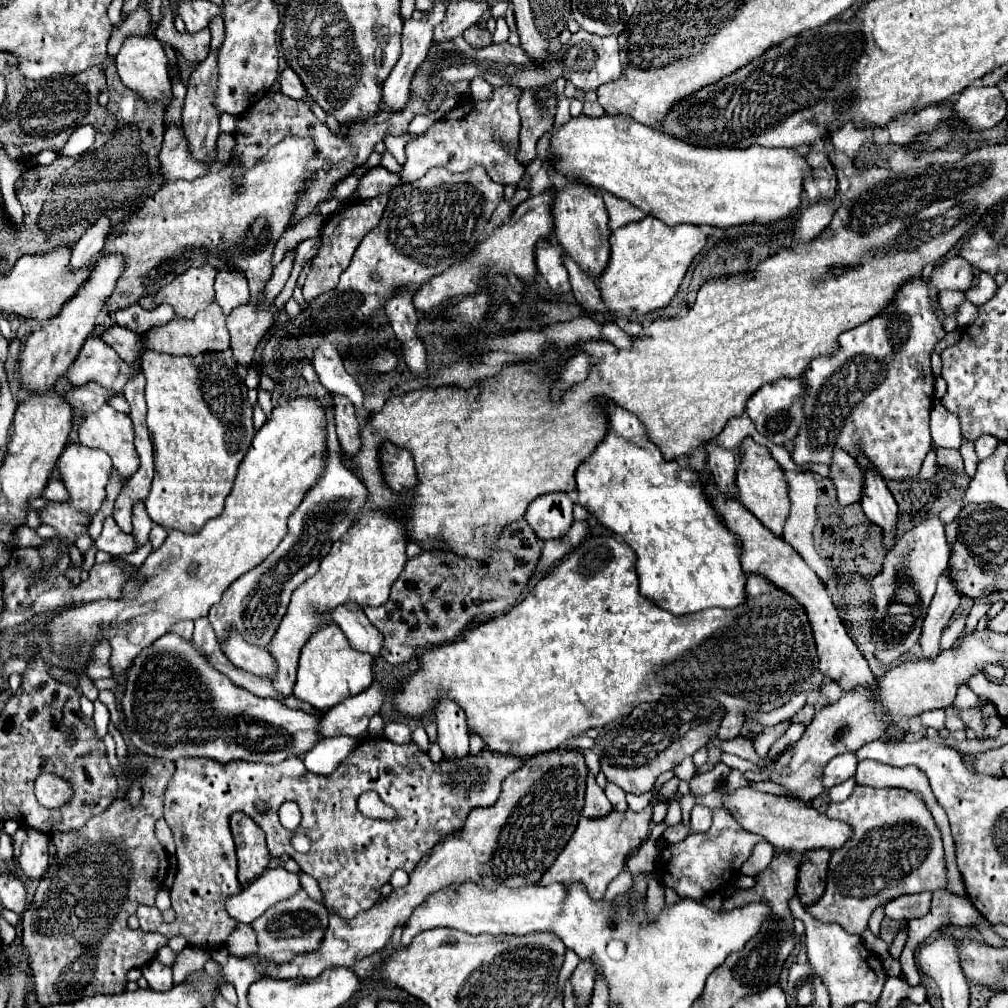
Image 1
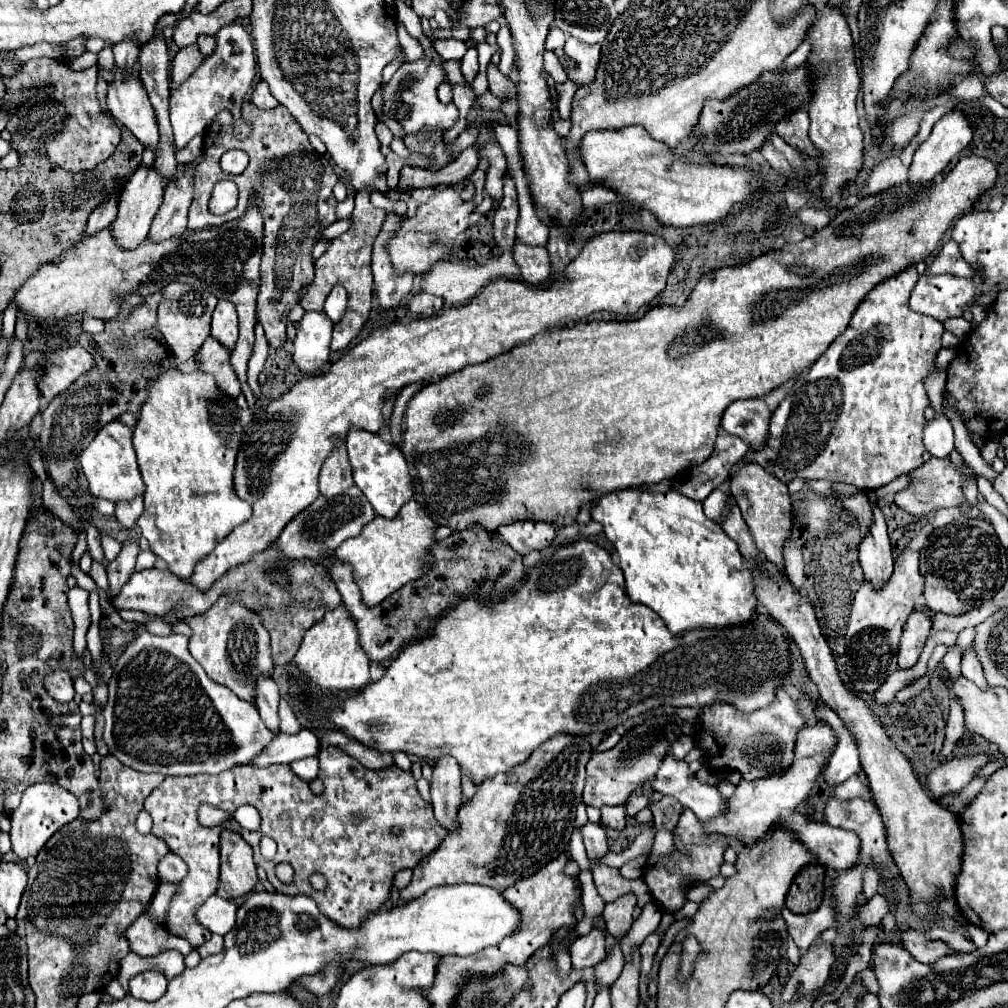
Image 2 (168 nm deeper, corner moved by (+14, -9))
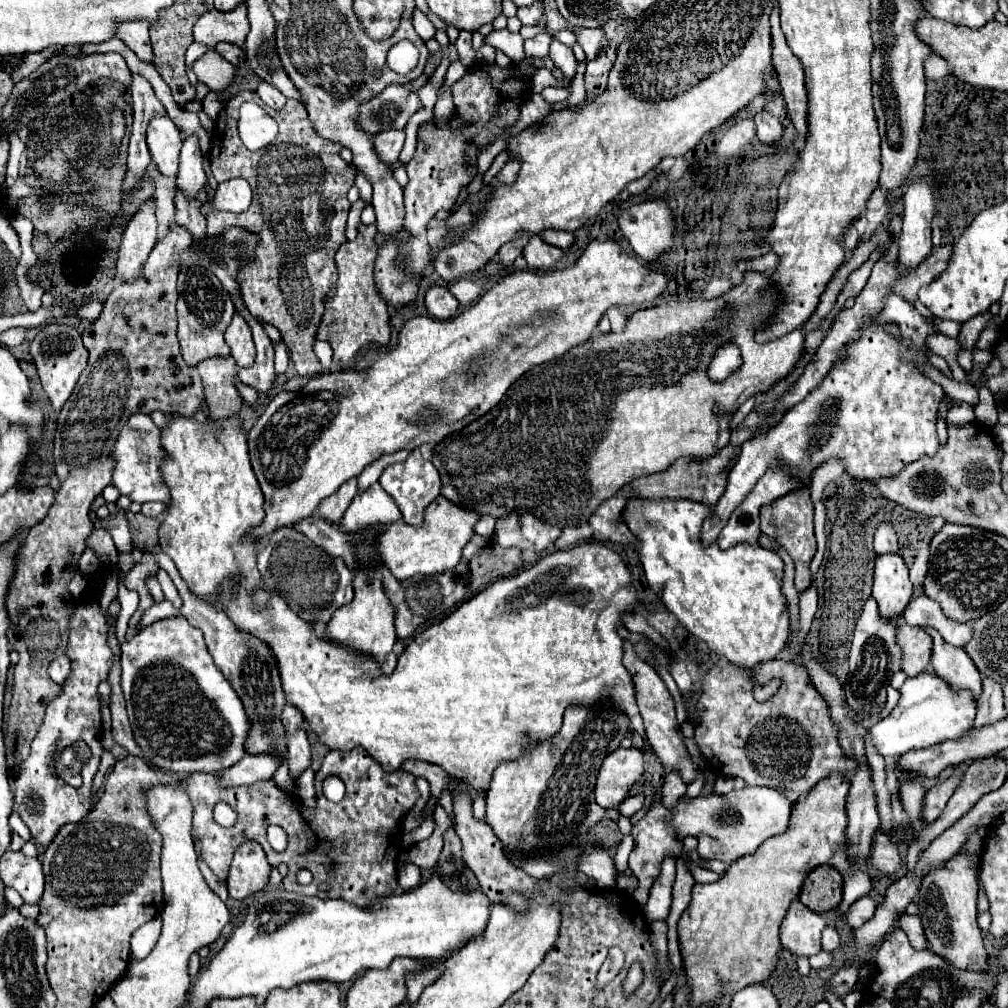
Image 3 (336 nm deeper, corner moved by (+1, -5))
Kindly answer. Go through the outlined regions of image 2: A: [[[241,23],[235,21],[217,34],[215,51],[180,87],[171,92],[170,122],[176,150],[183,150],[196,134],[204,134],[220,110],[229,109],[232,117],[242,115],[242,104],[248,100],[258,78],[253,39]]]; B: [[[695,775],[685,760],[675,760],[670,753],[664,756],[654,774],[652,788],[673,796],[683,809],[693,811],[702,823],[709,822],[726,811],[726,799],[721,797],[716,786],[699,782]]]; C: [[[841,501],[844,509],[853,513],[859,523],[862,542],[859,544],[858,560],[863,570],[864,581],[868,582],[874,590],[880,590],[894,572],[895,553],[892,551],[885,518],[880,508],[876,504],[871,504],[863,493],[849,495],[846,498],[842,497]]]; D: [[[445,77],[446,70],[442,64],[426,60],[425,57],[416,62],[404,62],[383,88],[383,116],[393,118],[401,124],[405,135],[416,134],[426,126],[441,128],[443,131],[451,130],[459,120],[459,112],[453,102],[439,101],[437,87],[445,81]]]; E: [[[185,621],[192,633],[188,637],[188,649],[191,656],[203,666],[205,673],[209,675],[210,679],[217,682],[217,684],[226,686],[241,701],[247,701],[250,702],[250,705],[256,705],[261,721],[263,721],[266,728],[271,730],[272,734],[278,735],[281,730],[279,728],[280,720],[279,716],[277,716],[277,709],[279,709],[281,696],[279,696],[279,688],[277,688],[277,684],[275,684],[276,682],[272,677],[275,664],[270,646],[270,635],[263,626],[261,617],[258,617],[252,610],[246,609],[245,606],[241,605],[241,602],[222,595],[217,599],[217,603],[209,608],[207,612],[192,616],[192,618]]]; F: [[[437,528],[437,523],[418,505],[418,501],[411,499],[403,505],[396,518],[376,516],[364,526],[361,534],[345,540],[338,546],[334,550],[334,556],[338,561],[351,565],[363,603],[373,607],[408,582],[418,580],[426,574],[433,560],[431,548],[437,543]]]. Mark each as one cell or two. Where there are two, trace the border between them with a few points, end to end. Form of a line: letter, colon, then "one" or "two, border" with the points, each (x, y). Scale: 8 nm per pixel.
A: one
B: one
C: two, border (873, 505), (871, 507), (873, 521), (868, 534), (862, 539)
D: one
E: two, border (271, 677), (263, 676), (255, 684), (256, 704)
F: one

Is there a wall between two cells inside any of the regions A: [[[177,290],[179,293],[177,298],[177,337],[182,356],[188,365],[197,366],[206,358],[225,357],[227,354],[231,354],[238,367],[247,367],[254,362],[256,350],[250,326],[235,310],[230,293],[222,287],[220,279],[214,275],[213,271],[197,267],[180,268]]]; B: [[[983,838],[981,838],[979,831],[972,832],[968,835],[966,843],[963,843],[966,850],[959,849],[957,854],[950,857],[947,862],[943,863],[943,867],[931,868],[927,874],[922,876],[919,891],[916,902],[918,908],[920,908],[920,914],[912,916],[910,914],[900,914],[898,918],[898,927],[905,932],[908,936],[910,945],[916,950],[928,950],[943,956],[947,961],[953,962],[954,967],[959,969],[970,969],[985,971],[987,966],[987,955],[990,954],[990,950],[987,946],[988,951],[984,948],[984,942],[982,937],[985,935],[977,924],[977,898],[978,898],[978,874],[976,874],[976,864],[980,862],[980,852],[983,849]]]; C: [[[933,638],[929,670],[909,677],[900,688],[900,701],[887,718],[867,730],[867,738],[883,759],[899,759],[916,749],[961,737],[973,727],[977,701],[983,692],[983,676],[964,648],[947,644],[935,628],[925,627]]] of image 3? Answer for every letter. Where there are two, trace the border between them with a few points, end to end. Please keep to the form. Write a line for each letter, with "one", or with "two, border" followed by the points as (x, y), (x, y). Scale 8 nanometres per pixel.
A: two, border (237, 311), (231, 317), (224, 332), (224, 341), (231, 353)
B: two, border (919, 915), (924, 932), (930, 948)
C: two, border (929, 670), (955, 690), (966, 690), (977, 700)

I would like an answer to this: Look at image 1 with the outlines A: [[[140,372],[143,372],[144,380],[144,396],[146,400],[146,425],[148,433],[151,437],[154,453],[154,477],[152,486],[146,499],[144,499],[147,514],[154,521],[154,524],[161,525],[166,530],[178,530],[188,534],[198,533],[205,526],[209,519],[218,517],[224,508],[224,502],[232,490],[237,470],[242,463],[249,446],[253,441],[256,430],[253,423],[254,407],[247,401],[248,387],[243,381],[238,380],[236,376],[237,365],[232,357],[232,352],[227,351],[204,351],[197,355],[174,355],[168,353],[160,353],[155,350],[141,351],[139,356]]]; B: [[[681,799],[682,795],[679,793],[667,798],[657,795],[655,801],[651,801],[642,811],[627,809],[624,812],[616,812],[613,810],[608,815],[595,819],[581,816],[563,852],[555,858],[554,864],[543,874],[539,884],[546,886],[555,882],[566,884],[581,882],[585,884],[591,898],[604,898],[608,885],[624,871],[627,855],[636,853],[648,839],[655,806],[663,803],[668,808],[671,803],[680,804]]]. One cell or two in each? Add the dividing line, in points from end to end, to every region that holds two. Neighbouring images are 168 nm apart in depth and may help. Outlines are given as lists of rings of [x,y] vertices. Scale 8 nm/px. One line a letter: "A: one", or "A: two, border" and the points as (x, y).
A: one
B: one

